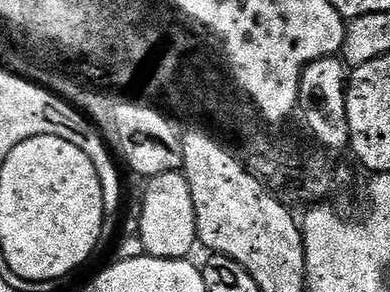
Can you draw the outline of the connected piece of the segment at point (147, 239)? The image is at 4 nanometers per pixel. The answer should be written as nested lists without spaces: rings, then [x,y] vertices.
[[[170,172],[148,178],[145,198],[141,201],[141,230],[139,236],[144,252],[150,257],[176,257],[185,259],[190,256],[193,244],[198,244],[197,216],[191,195],[189,180],[184,172]]]

